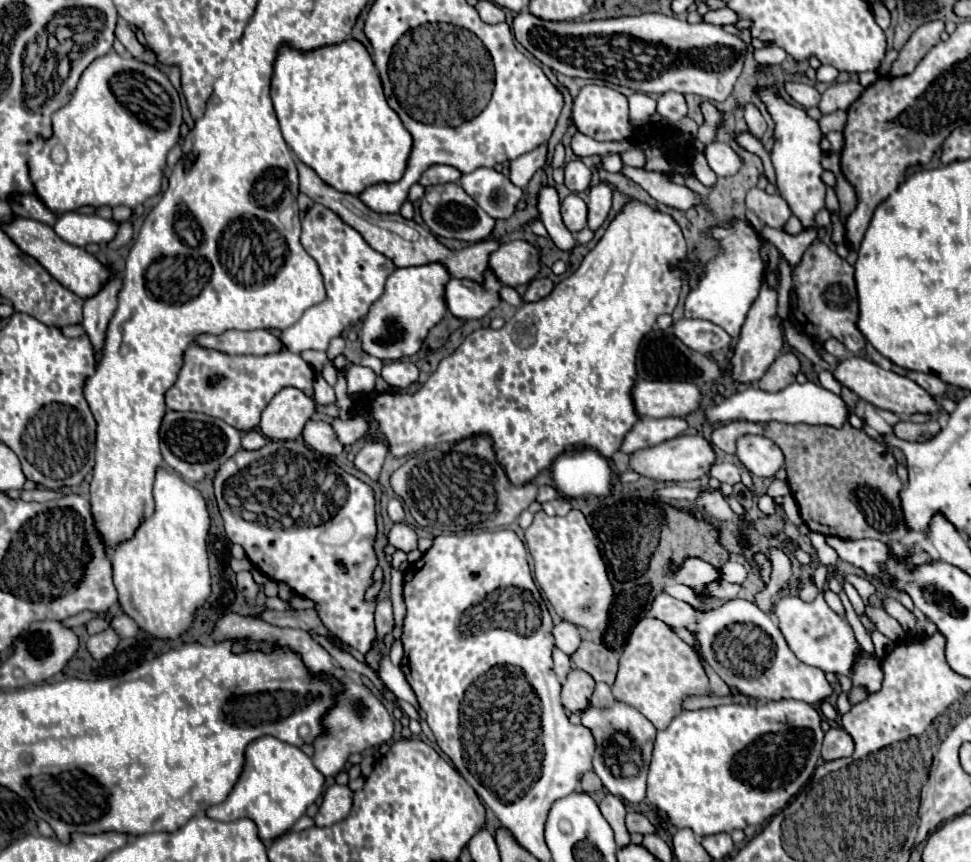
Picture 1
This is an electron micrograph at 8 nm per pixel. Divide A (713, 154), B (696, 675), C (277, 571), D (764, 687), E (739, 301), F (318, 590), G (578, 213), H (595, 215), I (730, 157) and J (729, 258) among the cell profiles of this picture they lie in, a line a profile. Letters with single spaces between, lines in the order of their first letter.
A I
B
C F
D
E J
G
H

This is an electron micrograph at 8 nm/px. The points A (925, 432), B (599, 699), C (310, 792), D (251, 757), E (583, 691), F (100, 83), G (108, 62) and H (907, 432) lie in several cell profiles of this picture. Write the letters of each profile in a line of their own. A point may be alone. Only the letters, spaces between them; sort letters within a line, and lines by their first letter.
A H
B
C D
E
F G

